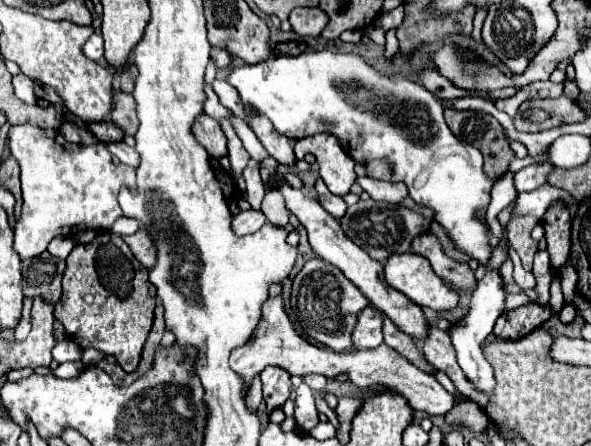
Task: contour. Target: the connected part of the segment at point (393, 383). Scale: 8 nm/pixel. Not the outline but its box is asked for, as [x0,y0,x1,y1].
[230,295,452,415]

